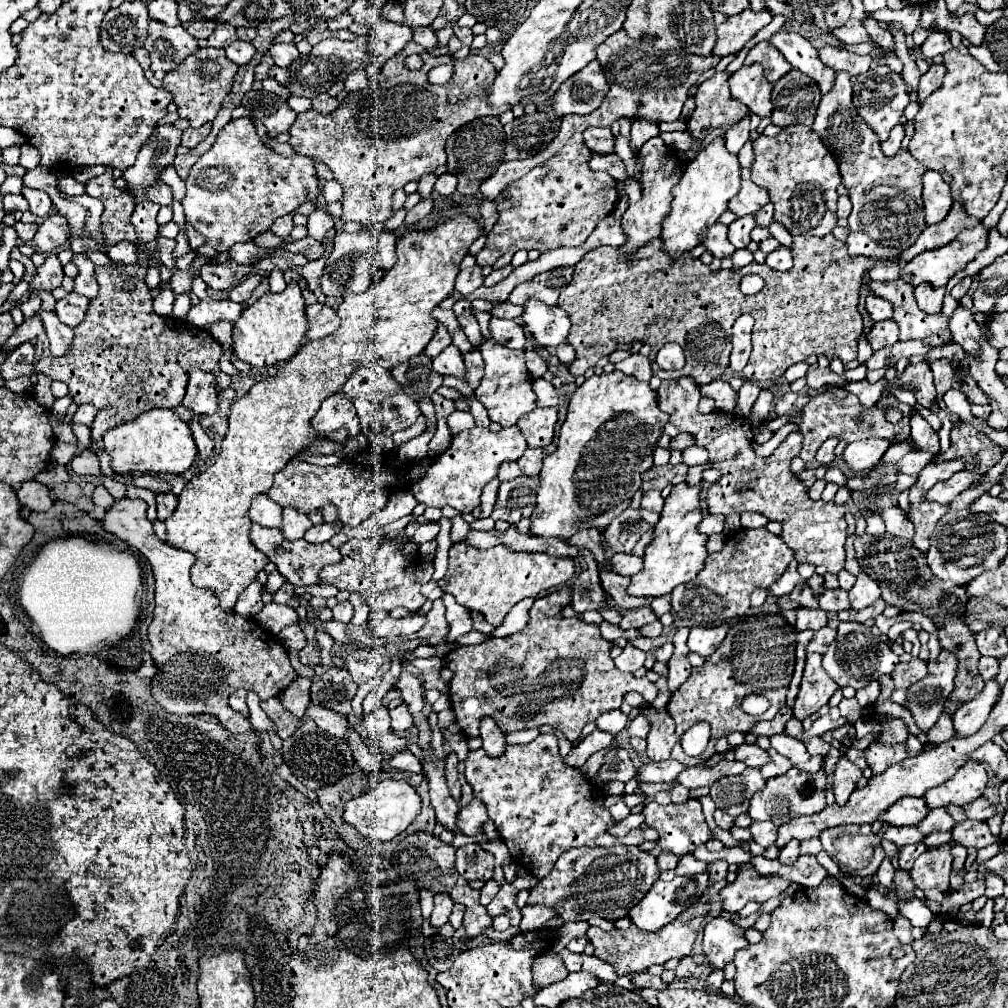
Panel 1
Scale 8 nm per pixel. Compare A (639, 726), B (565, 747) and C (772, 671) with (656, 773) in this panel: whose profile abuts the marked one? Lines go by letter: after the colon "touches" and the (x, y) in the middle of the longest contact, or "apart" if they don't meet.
A: apart
B: apart
C: touches (678, 761)

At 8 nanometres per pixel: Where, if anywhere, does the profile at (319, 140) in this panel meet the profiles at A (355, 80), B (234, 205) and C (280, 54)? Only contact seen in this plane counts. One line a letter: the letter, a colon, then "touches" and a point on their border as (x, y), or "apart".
A: touches (359, 90)
B: touches (306, 155)
C: apart

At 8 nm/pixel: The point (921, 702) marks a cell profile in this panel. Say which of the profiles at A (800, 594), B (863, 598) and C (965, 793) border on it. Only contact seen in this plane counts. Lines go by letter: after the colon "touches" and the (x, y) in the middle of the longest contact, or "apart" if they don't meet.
A: apart
B: apart
C: apart

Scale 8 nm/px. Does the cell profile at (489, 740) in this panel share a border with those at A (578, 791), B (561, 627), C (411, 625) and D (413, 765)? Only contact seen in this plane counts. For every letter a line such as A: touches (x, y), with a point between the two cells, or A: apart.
A: touches (494, 756)
B: touches (494, 721)
C: apart
D: apart

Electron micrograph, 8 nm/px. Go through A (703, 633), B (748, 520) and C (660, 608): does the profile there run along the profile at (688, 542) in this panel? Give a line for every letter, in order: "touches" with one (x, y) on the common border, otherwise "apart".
A: apart
B: apart
C: touches (659, 596)

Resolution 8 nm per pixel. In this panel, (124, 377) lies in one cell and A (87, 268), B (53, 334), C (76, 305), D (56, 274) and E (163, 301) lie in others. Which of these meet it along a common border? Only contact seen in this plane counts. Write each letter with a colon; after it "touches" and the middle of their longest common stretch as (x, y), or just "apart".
A: touches (97, 282)
B: touches (69, 347)
C: touches (85, 314)
D: apart
E: touches (157, 313)

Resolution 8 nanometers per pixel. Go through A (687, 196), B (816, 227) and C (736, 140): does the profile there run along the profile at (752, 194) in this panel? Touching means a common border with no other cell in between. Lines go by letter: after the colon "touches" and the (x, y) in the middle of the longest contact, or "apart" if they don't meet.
A: touches (735, 195)
B: touches (761, 187)
C: apart

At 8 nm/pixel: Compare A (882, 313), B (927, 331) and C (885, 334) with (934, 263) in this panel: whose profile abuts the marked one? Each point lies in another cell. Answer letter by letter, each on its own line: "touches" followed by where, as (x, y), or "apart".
A: apart
B: touches (906, 282)
C: apart

